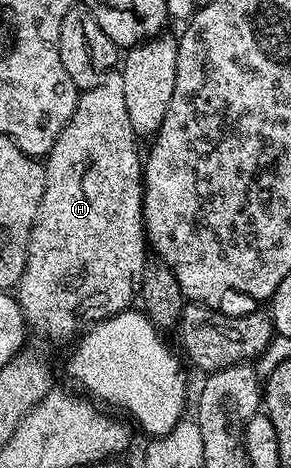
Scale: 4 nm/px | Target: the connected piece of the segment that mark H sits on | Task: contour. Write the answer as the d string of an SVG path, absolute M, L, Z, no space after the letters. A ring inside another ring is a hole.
M118 70L108 71L106 77L93 89L82 92L77 101L77 109L73 109L73 117L61 129L53 149L45 157L47 176L45 177L45 193L41 197L41 209L37 213L37 221L31 230L27 246L27 264L17 284L19 307L23 311L23 319L32 332L35 331L43 339L71 339L88 330L103 319L113 317L117 313L128 310L131 302L139 299L139 290L143 274L149 262L149 244L145 238L143 226L143 163L141 151L137 144L137 136L133 125L129 125L129 113L125 109L125 92L121 86L121 74Z

